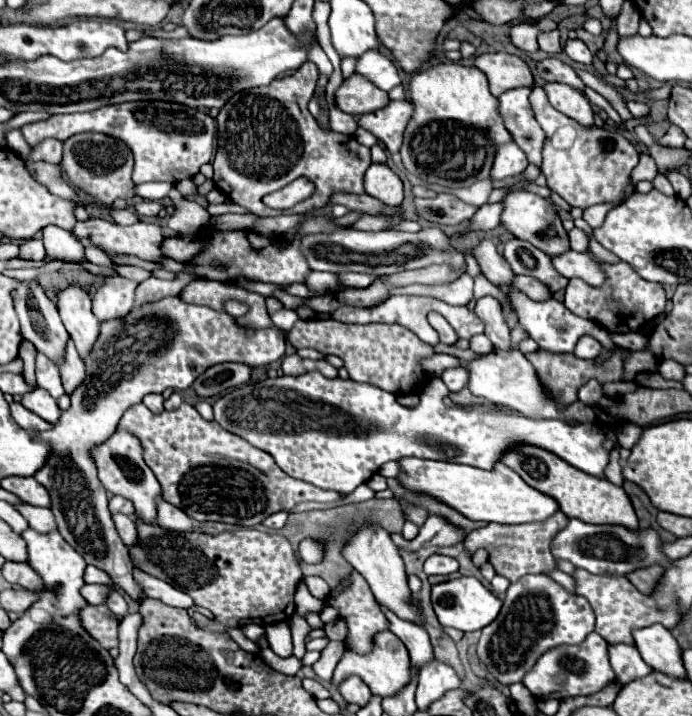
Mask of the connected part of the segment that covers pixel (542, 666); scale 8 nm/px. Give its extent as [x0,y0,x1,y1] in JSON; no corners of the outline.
[523,633,615,700]

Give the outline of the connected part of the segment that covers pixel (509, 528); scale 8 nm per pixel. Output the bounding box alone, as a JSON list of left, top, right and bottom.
[463,511,569,581]

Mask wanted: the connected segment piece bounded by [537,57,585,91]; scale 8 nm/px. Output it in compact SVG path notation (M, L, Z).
M549 57L545 61L537 63L537 73L545 79L545 81L555 81L555 83L567 83L579 91L583 91L583 81L577 77L577 73L573 71L573 67L569 67L567 63L563 63L561 59Z

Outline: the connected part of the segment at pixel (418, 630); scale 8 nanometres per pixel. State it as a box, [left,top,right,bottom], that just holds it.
[379,605,433,667]

